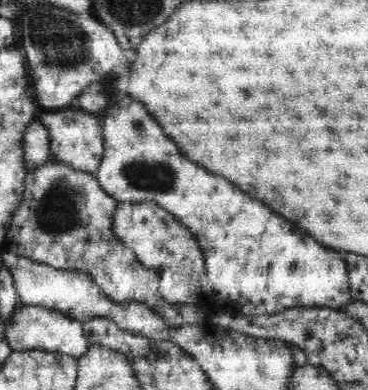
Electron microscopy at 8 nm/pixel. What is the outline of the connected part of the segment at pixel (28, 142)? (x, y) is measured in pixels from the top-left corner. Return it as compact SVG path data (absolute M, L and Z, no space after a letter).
M35 119L27 125L22 143L27 171L34 170L37 166L43 165L51 159L49 141L49 131L41 120Z

